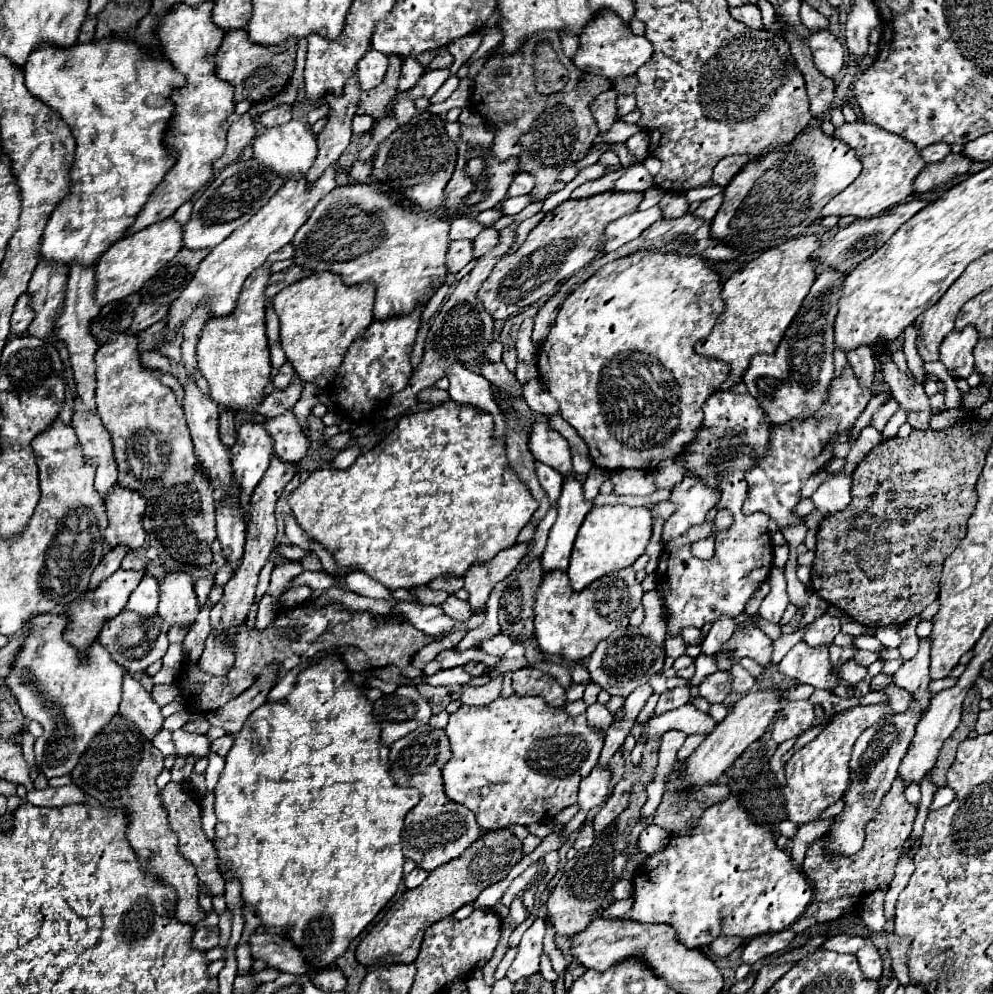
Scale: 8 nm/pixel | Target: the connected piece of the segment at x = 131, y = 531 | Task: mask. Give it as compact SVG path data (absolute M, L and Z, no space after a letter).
M115 485L107 495L107 519L105 543L113 549L125 545L129 551L137 551L145 541L145 531L141 525L145 513L145 497L125 487Z

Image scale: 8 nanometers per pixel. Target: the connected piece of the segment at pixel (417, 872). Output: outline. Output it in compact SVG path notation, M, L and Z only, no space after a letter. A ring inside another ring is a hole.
M415 867L415 869L405 877L405 885L407 885L409 889L413 889L413 887L419 887L425 879L427 879L427 871Z

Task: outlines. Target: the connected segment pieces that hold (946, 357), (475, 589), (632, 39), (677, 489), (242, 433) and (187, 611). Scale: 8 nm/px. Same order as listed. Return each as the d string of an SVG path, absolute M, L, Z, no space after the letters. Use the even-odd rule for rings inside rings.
M975 327L951 331L941 343L939 361L947 367L953 379L967 379L973 373L973 347L977 343Z
M521 543L521 545L513 545L513 547L507 547L503 551L499 551L489 563L483 563L483 565L473 565L463 581L463 589L469 593L469 599L467 603L471 605L471 609L481 609L487 599L489 599L489 593L493 591L493 587L505 579L515 567L517 563L521 561L521 557L525 555L525 549L527 545Z
M605 11L605 13L599 13L593 19L593 23L589 23L583 29L581 43L573 57L573 63L581 67L581 71L615 81L619 77L635 75L637 69L651 59L651 53L653 53L653 47L645 37L633 35L631 29L625 27L617 15L613 15L611 11Z
M687 473L679 485L673 487L669 501L675 503L675 513L663 523L661 541L669 543L685 533L689 527L705 521L707 511L717 503L719 489L705 487L695 475Z
M243 423L239 427L237 443L231 449L233 473L243 495L251 497L253 489L261 481L273 455L271 437L259 423Z
M169 573L159 587L159 617L165 623L191 627L199 615L199 603L191 577L185 573Z

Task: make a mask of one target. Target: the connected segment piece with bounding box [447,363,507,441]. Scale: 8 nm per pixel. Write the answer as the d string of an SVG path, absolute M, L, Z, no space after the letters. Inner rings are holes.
M455 363L455 365L449 367L447 379L449 379L451 399L455 403L471 405L471 407L477 407L483 413L489 413L493 417L493 423L495 423L493 439L495 441L505 441L507 423L505 423L505 417L503 417L501 409L497 407L497 403L493 399L491 383L483 375L469 371L461 363Z

